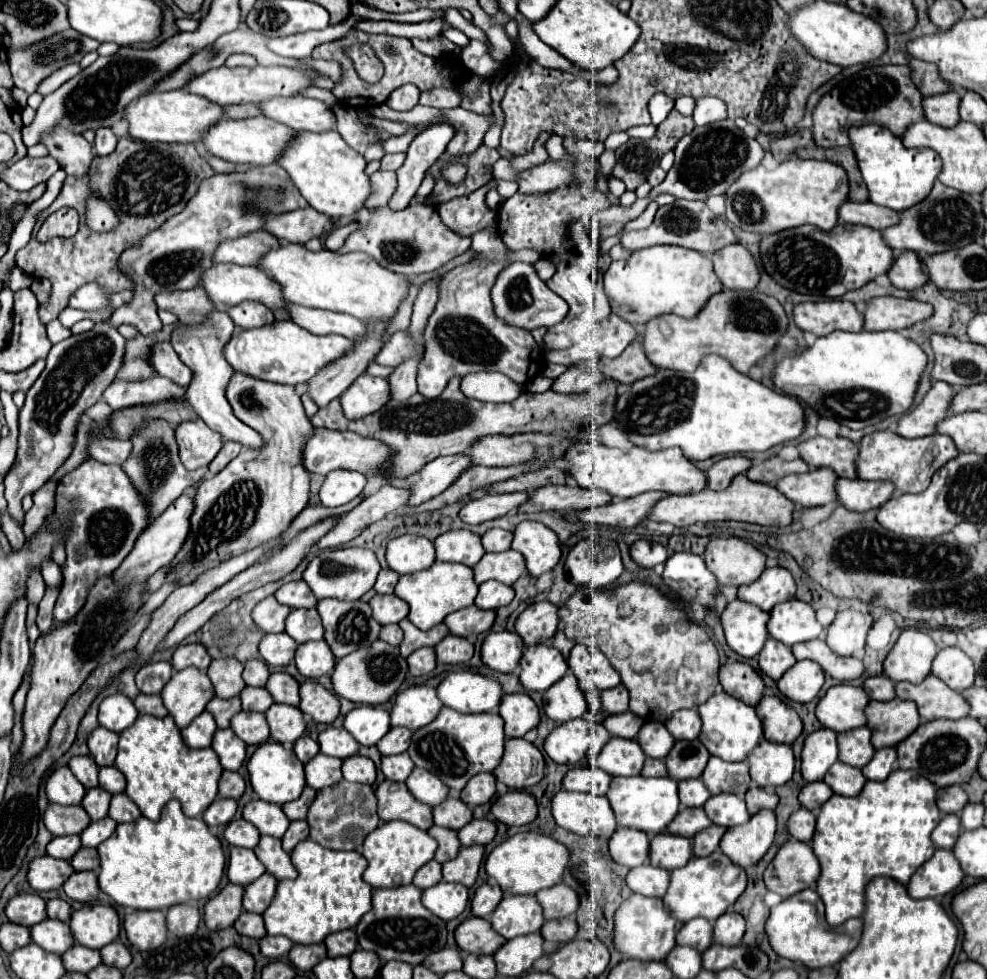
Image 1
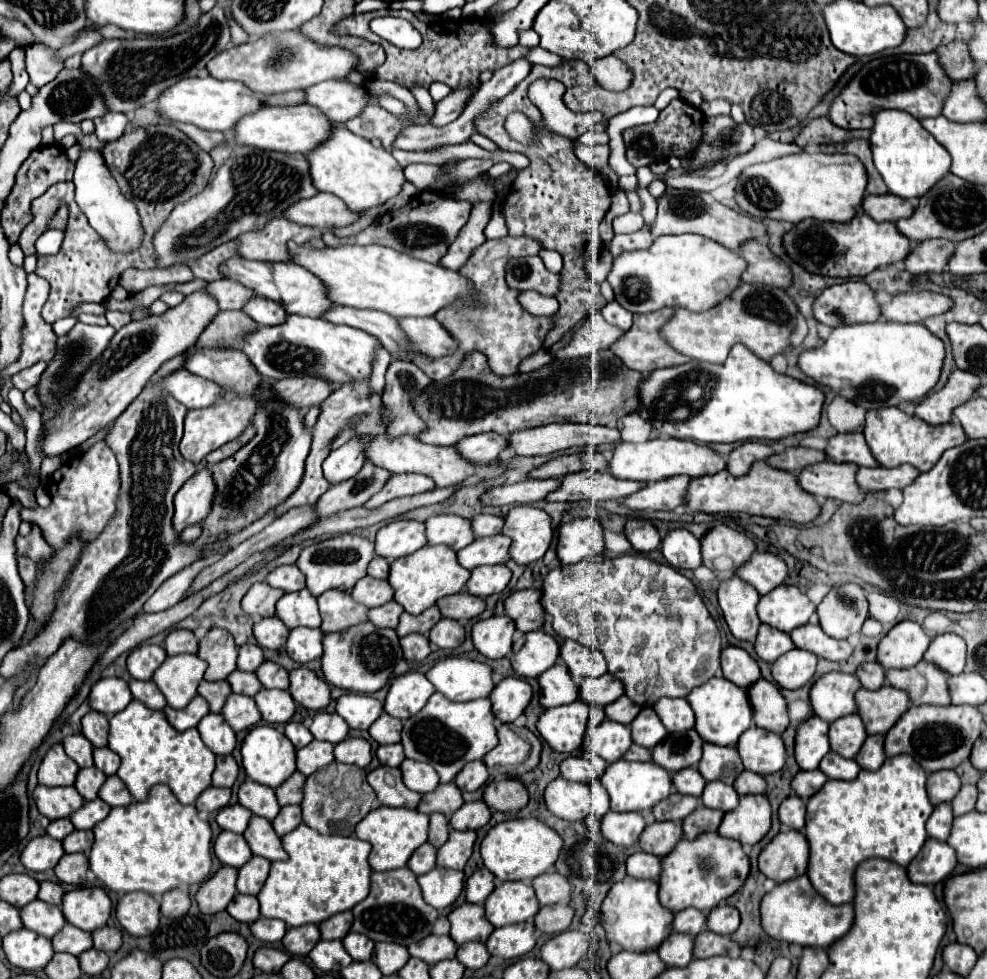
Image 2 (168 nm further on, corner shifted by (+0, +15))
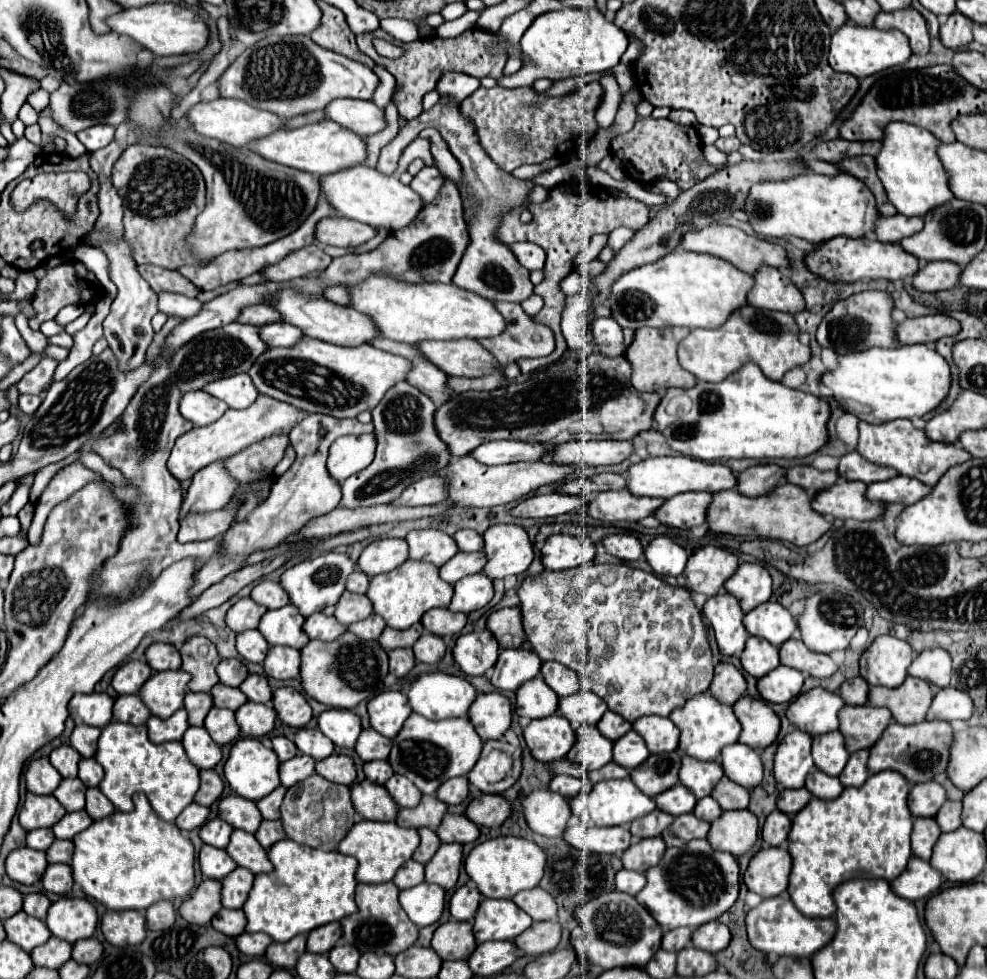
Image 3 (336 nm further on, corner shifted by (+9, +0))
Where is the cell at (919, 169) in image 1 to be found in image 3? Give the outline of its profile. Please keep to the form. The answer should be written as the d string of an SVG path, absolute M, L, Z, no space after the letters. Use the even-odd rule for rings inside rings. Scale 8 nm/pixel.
M888 123L884 127L882 147L876 155L878 177L886 189L890 203L906 217L922 217L926 211L948 203L954 195L948 191L948 179L936 155L938 139L926 129L908 123Z

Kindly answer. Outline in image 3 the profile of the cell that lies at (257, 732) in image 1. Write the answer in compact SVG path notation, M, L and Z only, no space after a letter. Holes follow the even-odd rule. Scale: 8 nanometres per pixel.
M212 707L210 715L206 717L204 727L218 745L234 743L240 737L240 725L236 723L236 717L230 709Z

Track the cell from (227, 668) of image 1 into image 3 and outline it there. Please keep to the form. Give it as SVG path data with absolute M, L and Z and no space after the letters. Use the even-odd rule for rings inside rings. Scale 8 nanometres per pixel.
M192 637L188 639L182 649L182 669L192 675L192 683L188 685L190 691L210 691L220 679L216 675L216 667L220 663L218 651L214 643L206 637Z

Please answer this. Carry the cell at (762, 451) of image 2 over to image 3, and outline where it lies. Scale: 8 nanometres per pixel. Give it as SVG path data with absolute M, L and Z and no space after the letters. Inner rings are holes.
M768 463L768 465L752 465L746 471L738 475L738 485L736 491L746 495L746 497L760 497L770 493L778 481L784 481L784 469Z

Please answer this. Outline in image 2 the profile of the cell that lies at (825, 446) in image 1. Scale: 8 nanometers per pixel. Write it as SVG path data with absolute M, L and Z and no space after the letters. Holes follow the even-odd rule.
M847 432L829 438L825 450L827 458L833 462L853 462L857 466L875 466L875 458L867 448L867 442L861 432Z

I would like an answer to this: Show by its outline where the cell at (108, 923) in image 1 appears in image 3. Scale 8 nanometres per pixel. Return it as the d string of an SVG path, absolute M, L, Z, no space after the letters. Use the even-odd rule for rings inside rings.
M62 897L50 905L46 925L54 937L76 943L94 935L98 925L98 913L88 899Z

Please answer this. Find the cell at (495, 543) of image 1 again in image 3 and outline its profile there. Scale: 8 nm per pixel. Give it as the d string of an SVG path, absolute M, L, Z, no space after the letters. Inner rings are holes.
M470 529L456 531L454 539L456 539L460 551L482 551L484 549L484 539L476 531L470 531Z

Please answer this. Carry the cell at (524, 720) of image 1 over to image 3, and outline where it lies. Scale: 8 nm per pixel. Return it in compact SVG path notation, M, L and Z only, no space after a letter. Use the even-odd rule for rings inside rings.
M478 693L478 699L472 703L468 717L476 733L488 739L500 739L512 723L512 705L510 699L502 693Z

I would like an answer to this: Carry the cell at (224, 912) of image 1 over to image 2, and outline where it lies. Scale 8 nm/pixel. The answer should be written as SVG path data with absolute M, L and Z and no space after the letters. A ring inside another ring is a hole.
M221 866L207 882L201 884L199 892L195 894L199 910L203 914L217 914L225 910L227 904L237 894L235 880L237 880L237 868Z

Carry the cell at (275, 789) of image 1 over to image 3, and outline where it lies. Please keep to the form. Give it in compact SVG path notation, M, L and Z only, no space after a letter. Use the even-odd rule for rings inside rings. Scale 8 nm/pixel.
M238 739L232 745L230 757L224 763L224 777L228 781L228 785L232 787L232 791L236 791L240 797L246 797L250 801L258 801L264 795L270 795L278 785L280 785L280 775L278 775L278 755L272 749L266 749L258 739Z

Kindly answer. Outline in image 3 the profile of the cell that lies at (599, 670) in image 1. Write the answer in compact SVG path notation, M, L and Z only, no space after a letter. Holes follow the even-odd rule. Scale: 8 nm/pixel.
M556 661L542 663L542 677L544 677L544 681L548 683L548 687L558 697L568 697L568 695L578 693L582 689L576 671L570 671L566 665L556 663Z

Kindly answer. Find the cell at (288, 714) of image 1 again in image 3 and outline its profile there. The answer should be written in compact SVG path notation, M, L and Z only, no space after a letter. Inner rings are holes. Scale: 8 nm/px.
M248 701L236 711L236 721L244 735L264 737L274 729L276 711L270 705L260 705L260 703Z

